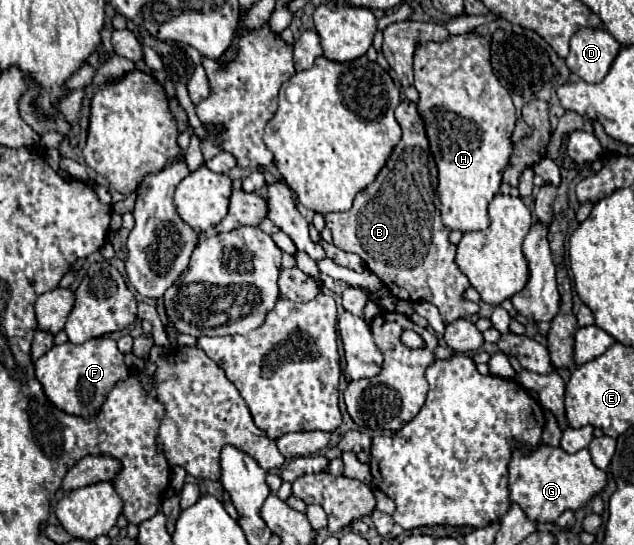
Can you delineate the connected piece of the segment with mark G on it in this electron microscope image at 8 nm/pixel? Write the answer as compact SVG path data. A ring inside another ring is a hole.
M540 444L540 448L530 456L524 456L522 452L516 450L508 470L510 470L508 480L510 502L518 504L532 522L554 524L562 512L582 510L608 484L606 472L592 464L590 452L586 448L576 454L566 454L562 448L550 448Z

